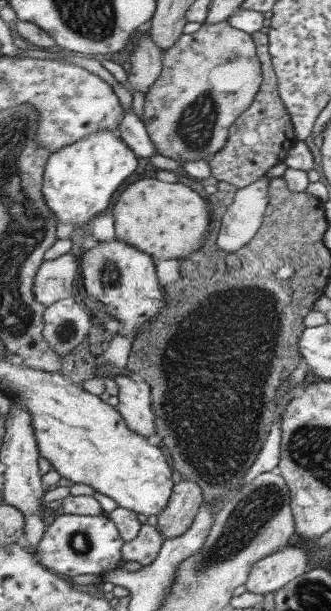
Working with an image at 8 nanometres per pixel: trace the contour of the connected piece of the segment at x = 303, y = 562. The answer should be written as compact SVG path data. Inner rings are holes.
M286 546L261 559L251 569L245 587L252 593L275 593L308 571L310 557L300 546Z

